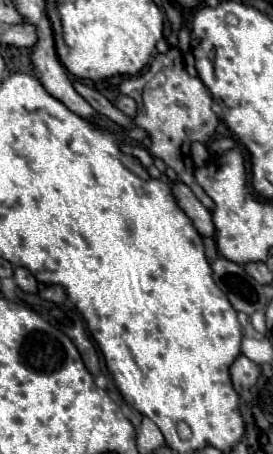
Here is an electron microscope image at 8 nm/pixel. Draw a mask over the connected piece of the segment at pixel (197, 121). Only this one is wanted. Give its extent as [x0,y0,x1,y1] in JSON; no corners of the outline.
[120,47,218,211]

